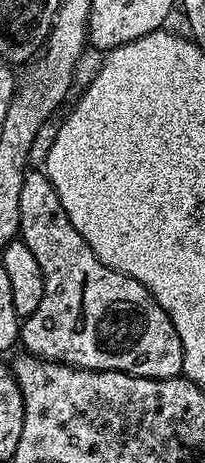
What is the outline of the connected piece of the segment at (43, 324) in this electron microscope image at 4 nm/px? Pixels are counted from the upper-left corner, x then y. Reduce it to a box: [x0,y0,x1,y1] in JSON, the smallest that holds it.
[20,172,182,379]

